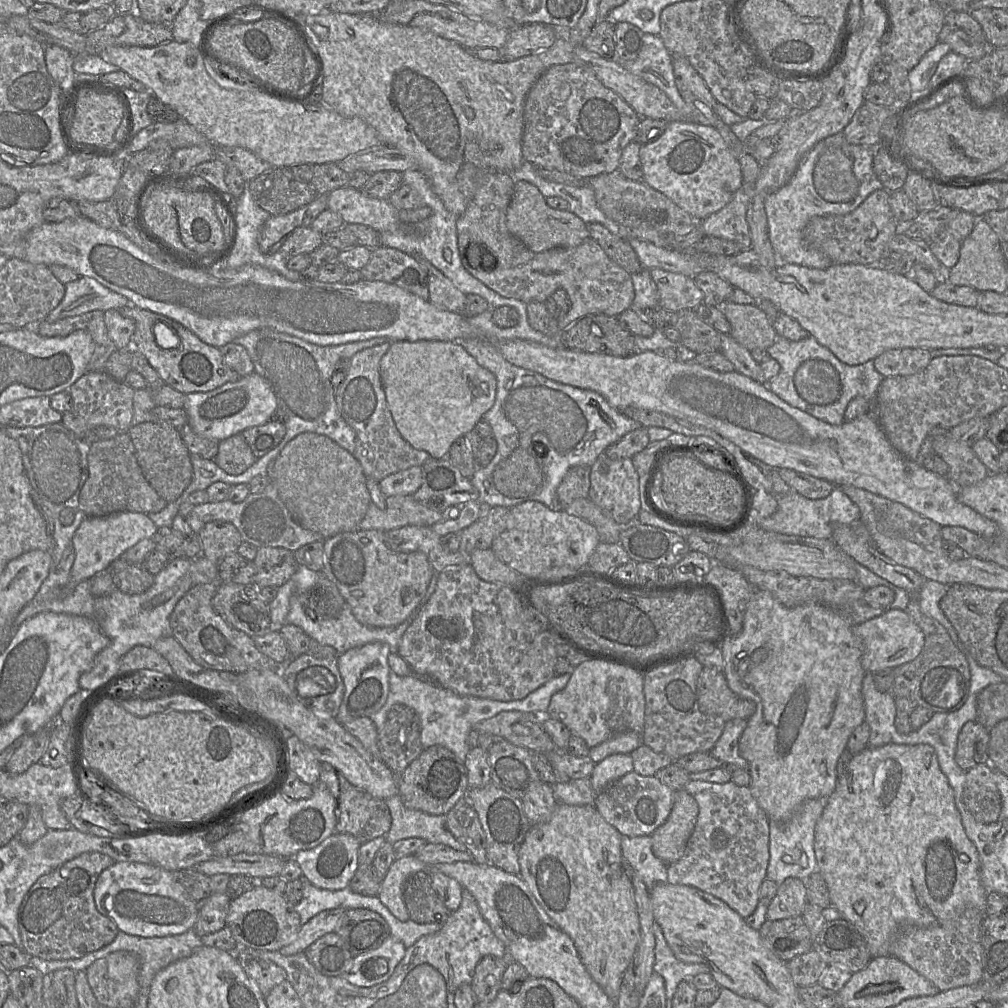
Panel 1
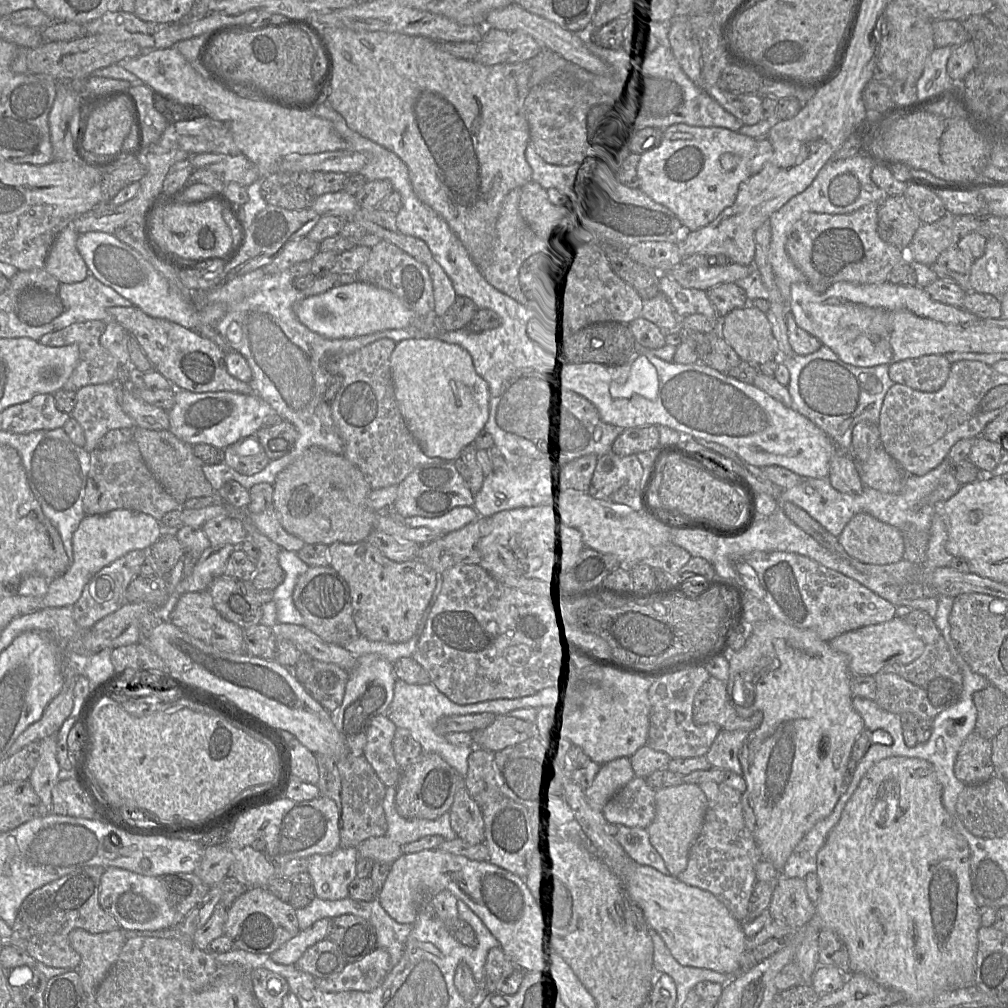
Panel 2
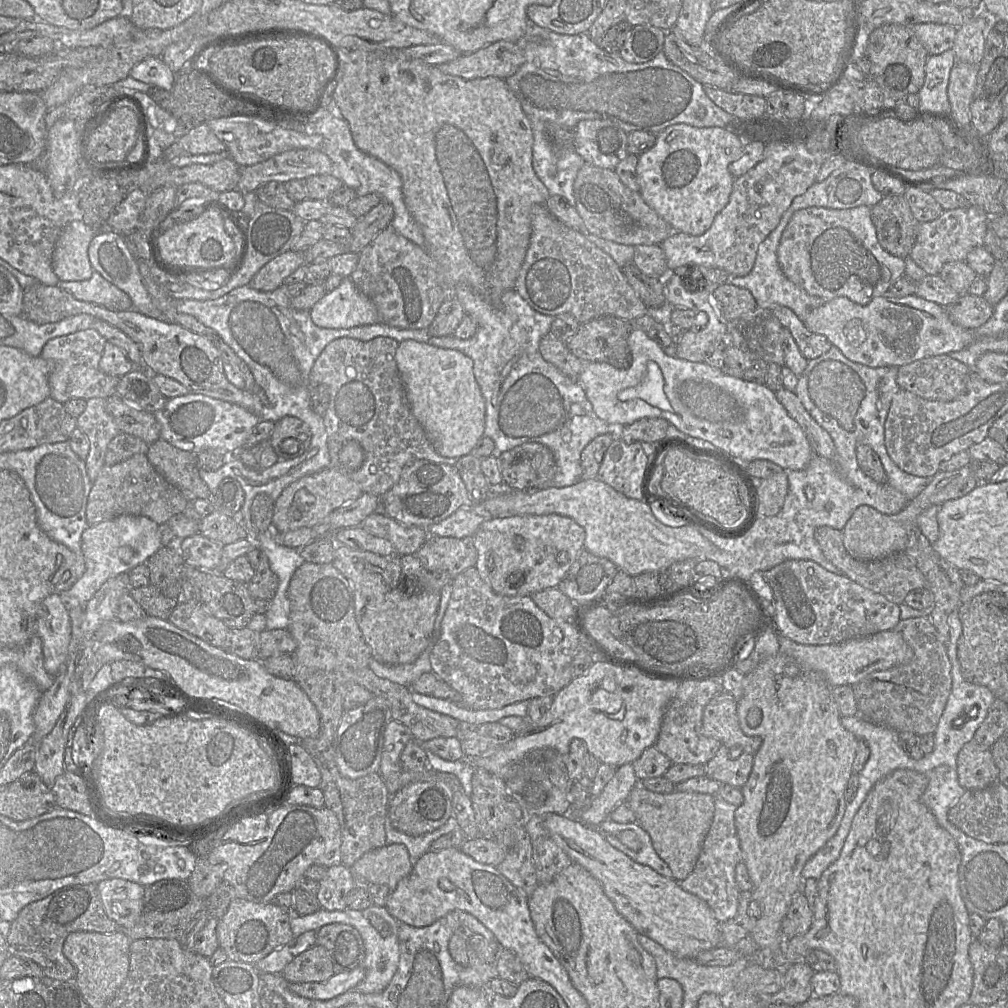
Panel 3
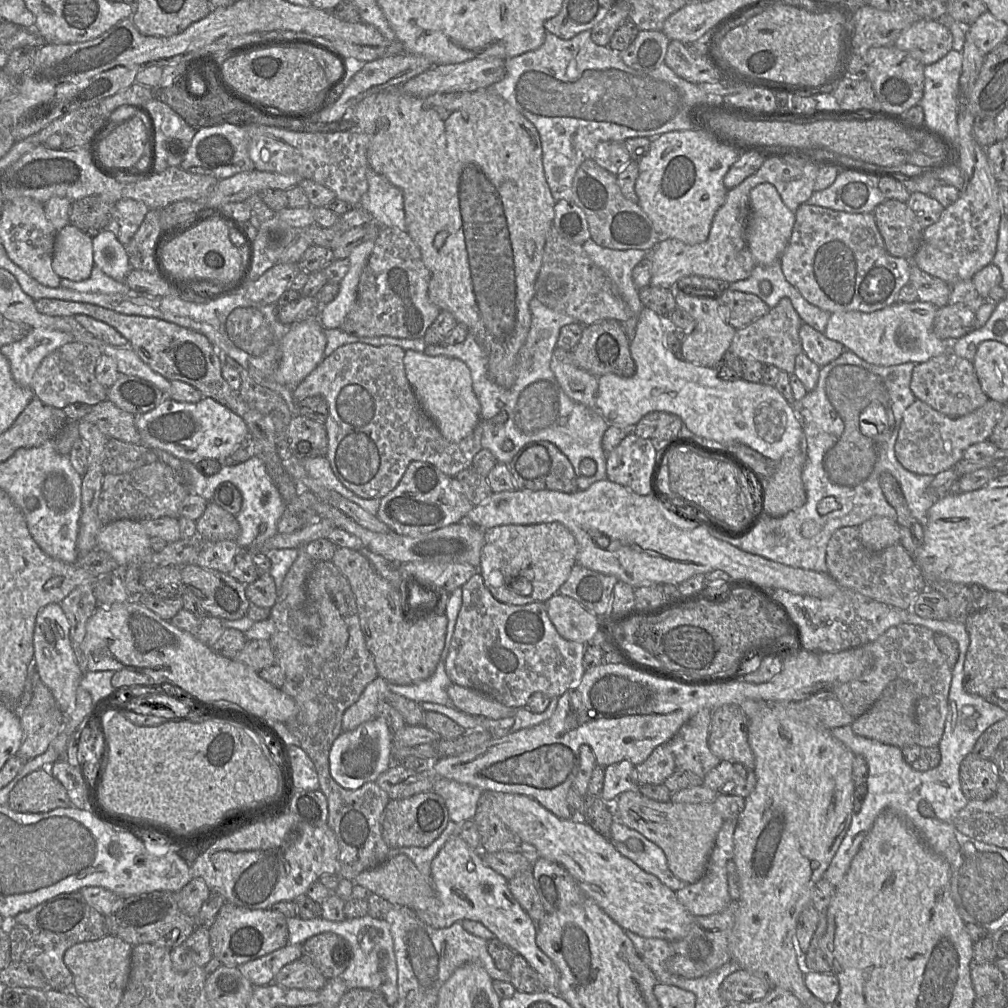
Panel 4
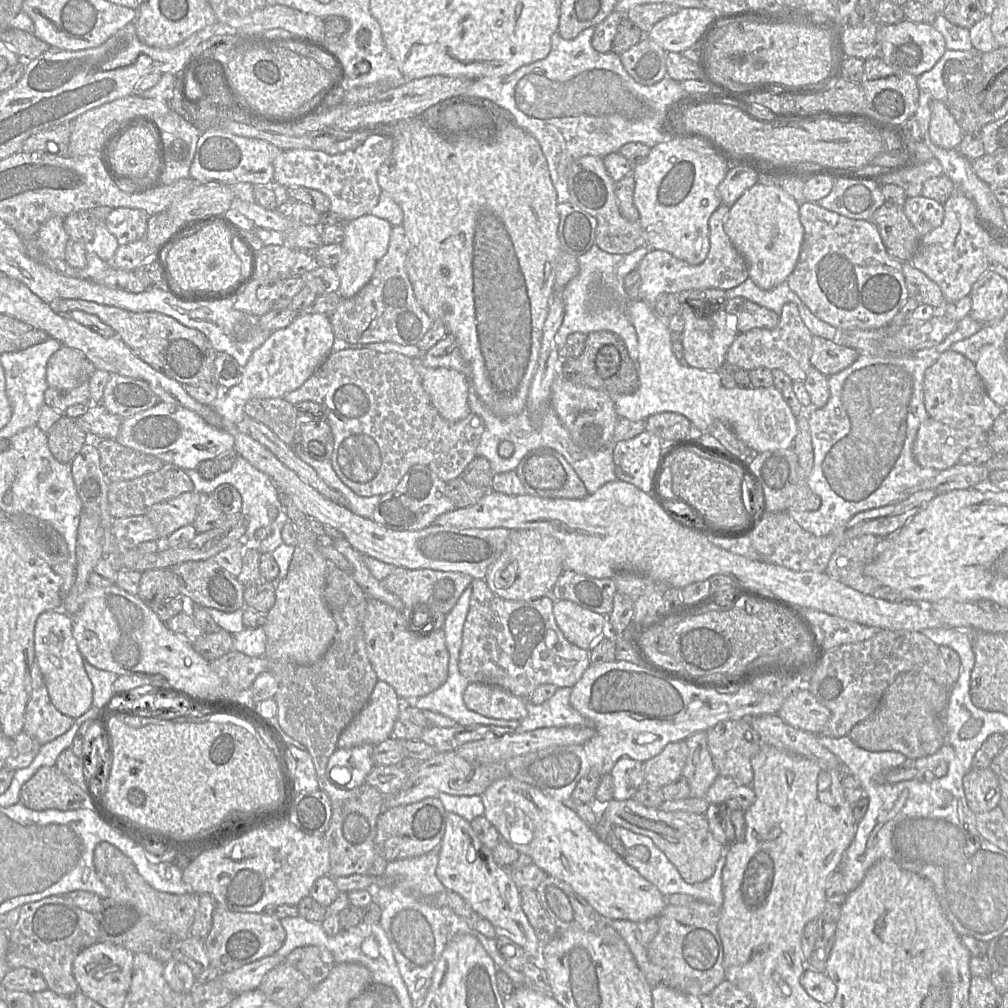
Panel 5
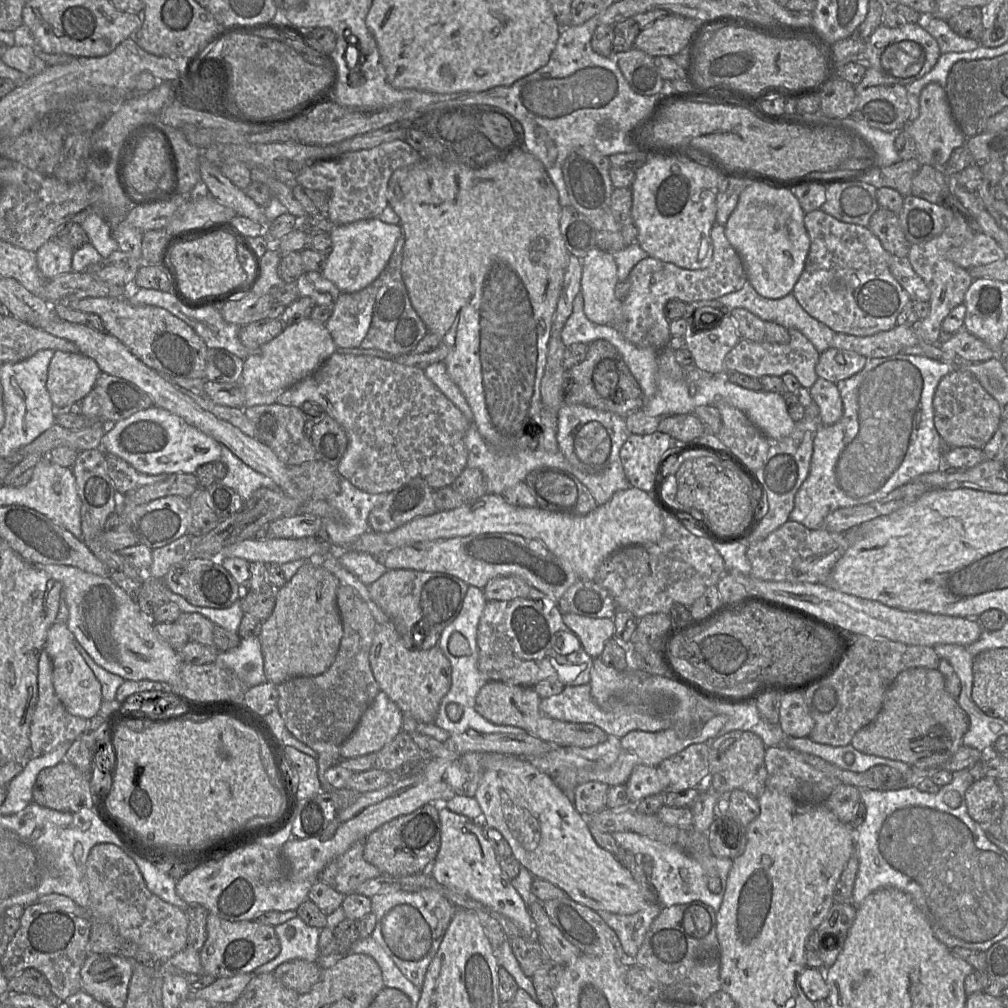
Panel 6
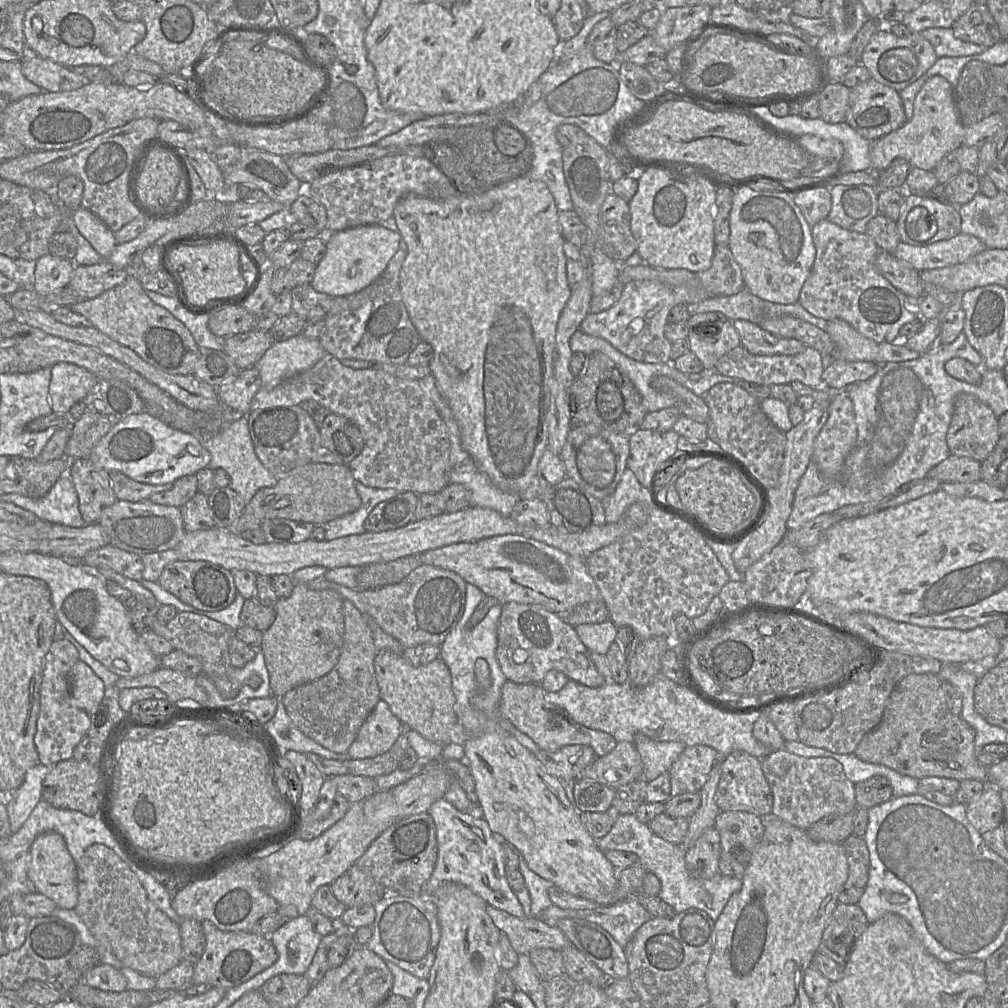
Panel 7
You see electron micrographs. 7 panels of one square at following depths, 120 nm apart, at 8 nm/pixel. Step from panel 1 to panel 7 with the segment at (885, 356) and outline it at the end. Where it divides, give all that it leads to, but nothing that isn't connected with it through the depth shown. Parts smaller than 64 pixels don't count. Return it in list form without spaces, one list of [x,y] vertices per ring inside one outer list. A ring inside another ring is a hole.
[[[962,393],[954,400],[954,410],[946,435],[950,453],[969,457],[979,462],[984,461],[994,450],[1000,438],[998,419],[992,409],[976,396]]]

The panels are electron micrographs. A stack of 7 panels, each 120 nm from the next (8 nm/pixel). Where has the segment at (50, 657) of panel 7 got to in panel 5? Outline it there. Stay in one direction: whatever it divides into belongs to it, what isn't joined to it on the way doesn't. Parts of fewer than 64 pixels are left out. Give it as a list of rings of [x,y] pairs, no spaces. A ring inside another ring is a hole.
[[[36,660],[31,668],[31,697],[26,707],[23,731],[44,745],[67,732],[75,719],[61,713],[51,702]]]

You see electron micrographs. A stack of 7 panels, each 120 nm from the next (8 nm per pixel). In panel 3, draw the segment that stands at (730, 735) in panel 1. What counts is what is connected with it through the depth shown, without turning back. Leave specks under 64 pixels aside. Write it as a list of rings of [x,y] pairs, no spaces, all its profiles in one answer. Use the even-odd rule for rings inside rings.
[[[721,745],[716,755],[706,763],[706,776],[719,782],[720,784],[728,784],[733,787],[742,789],[747,782],[753,767],[753,755],[743,752],[740,747],[728,747]]]

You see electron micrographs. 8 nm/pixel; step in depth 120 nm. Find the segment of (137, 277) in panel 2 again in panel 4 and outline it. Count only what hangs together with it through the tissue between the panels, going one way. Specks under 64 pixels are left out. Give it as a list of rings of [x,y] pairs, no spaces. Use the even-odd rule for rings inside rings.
[[[105,229],[93,237],[93,261],[106,275],[118,282],[125,282],[132,269],[126,247],[117,237]]]

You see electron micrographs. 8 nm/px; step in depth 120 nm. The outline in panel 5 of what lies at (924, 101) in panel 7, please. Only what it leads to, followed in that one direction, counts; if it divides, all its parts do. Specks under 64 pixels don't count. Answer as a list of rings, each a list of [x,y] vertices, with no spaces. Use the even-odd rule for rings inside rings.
[[[933,100],[930,103],[930,111],[929,138],[931,143],[947,150],[957,149],[964,133],[946,104]]]

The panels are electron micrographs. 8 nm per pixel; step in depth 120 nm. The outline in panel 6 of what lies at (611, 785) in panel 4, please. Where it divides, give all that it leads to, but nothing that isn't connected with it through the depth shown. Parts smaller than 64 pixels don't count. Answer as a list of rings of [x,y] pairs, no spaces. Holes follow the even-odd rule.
[[[647,765],[635,766],[625,786],[632,805],[648,796],[662,794],[666,790],[661,783],[659,769]]]

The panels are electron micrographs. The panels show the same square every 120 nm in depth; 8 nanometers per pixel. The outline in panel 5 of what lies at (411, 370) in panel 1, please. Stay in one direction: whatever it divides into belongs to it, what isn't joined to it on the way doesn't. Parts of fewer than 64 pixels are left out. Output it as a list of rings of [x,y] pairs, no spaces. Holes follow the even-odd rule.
[[[421,359],[412,361],[424,390],[443,418],[455,422],[471,413],[468,404],[469,378],[465,374],[449,368],[426,367]]]

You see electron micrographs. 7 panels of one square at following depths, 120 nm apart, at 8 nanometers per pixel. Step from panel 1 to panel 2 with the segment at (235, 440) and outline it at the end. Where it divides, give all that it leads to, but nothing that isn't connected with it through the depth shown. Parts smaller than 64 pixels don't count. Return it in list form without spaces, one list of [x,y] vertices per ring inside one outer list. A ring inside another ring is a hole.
[[[255,434],[229,445],[222,454],[225,464],[246,476],[262,471],[270,462]]]

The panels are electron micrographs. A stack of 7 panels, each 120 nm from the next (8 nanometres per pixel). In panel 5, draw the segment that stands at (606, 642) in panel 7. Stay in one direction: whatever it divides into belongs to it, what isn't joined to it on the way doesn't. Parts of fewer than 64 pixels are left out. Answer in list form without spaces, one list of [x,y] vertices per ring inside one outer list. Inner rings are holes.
[[[568,600],[554,601],[553,613],[565,638],[583,650],[589,651],[608,631],[606,616],[584,609]]]

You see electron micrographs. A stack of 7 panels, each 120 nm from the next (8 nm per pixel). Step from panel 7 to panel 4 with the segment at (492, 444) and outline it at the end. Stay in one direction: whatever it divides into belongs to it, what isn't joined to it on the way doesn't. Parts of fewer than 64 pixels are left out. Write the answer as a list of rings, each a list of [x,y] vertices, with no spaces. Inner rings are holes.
[[[398,89],[370,95],[354,108],[355,128],[367,134],[370,144],[367,150],[369,167],[384,176],[403,192],[403,204],[407,233],[418,246],[424,265],[429,270],[428,294],[430,301],[440,311],[450,312],[457,323],[467,326],[487,355],[488,375],[499,386],[510,388],[518,376],[518,355],[531,326],[530,301],[535,297],[535,282],[540,271],[547,235],[554,220],[554,200],[546,181],[541,140],[536,127],[518,110],[497,93],[486,89],[472,92],[437,93],[426,98],[407,95]]]

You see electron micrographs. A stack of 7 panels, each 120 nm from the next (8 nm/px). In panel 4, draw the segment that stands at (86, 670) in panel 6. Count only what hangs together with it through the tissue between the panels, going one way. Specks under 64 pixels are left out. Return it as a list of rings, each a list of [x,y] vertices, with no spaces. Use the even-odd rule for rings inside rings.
[[[58,603],[46,605],[37,614],[34,629],[34,666],[39,678],[52,692],[60,710],[64,715],[71,714],[75,709],[76,693],[83,672],[70,640],[69,620]]]

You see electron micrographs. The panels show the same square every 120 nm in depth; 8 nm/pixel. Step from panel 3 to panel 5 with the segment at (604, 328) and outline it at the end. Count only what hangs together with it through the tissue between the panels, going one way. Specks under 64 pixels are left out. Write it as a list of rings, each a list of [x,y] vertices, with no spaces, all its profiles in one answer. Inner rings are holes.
[[[605,330],[587,334],[583,352],[578,357],[565,360],[560,366],[560,374],[574,384],[602,390],[612,398],[632,394],[639,387],[637,365],[630,358],[624,341],[617,334]]]

